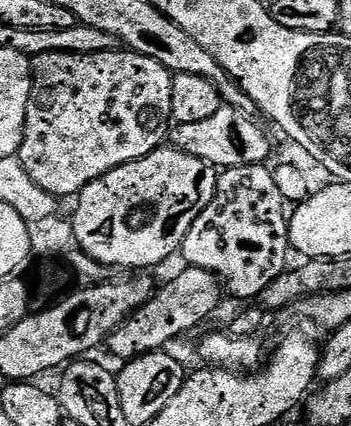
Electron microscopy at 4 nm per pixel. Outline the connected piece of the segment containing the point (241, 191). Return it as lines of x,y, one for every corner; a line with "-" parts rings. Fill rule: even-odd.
270,165
229,166
219,174
213,200
205,212
193,220
193,228
189,228
183,241
181,255
187,266
205,268
216,274
230,297
232,294
235,298
255,300
263,295
269,284
273,284
273,280
277,280
277,276
288,269
287,254
292,253
288,221
289,210
277,188
275,171

